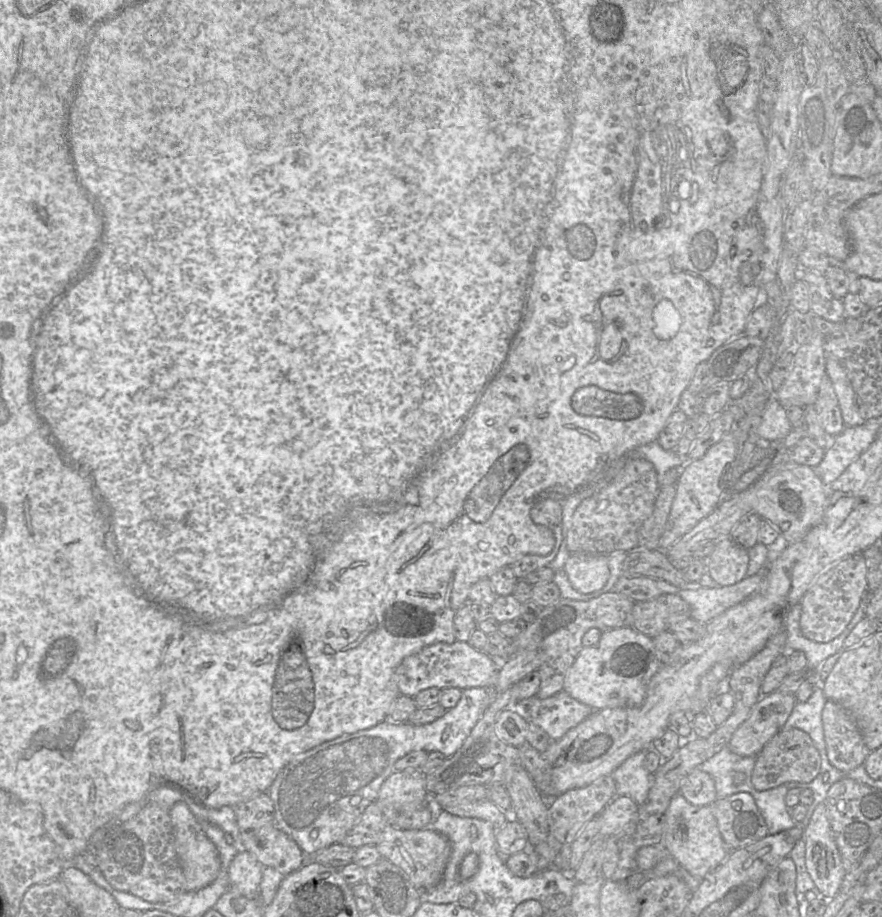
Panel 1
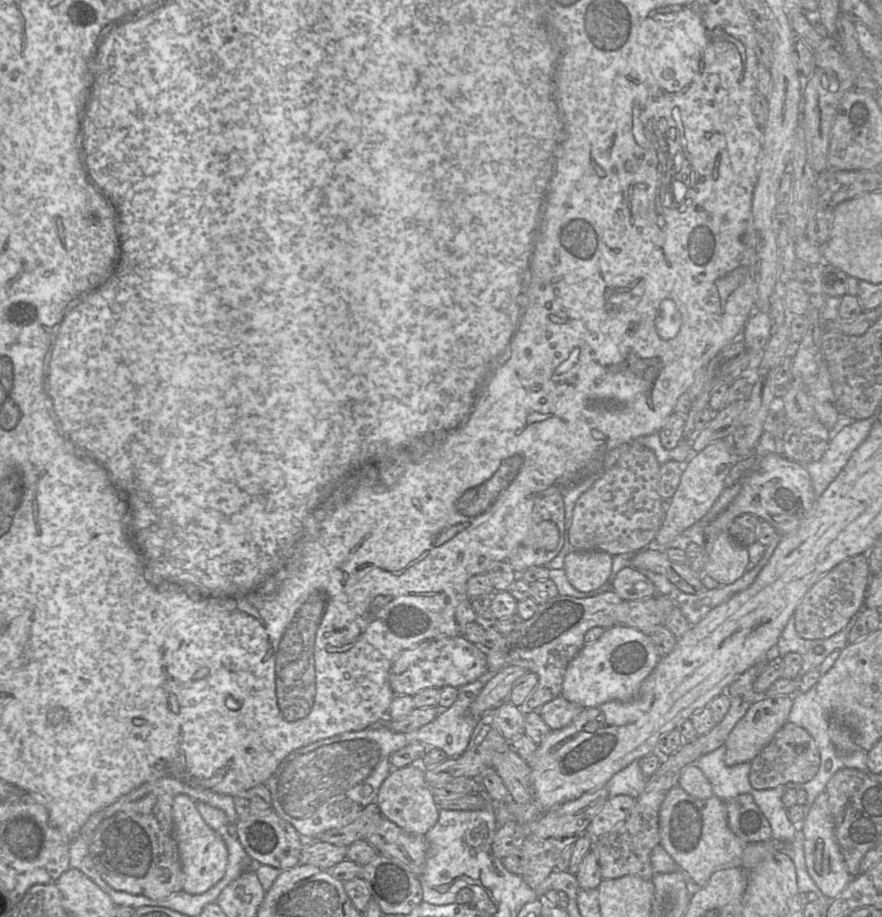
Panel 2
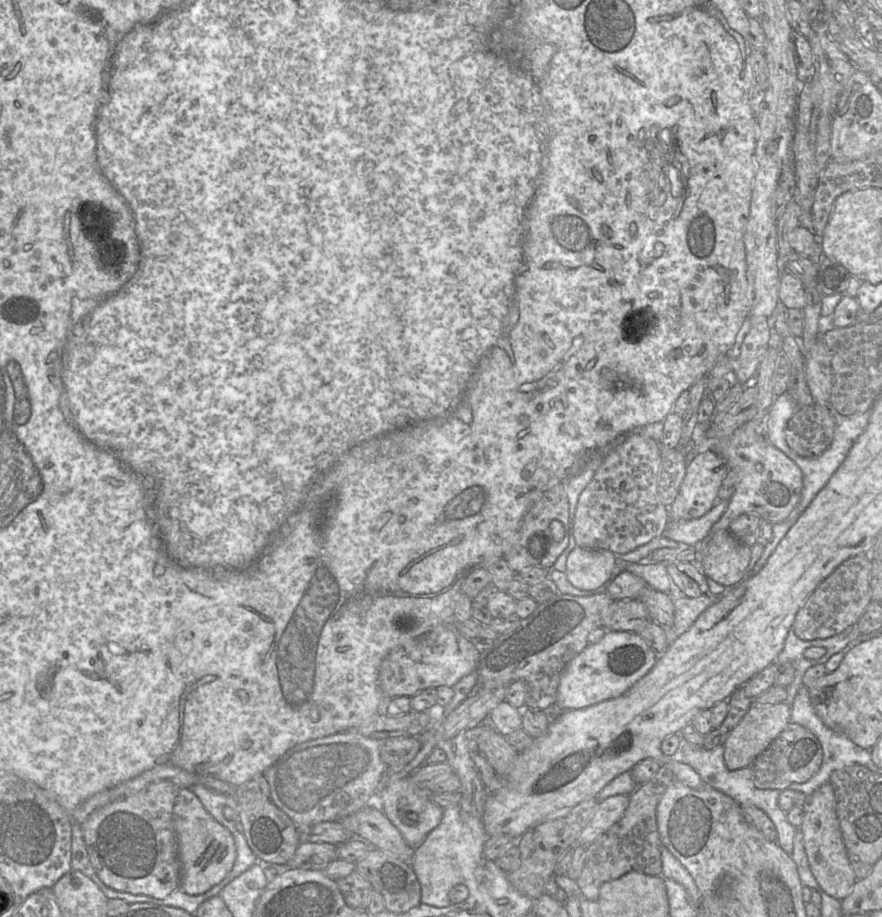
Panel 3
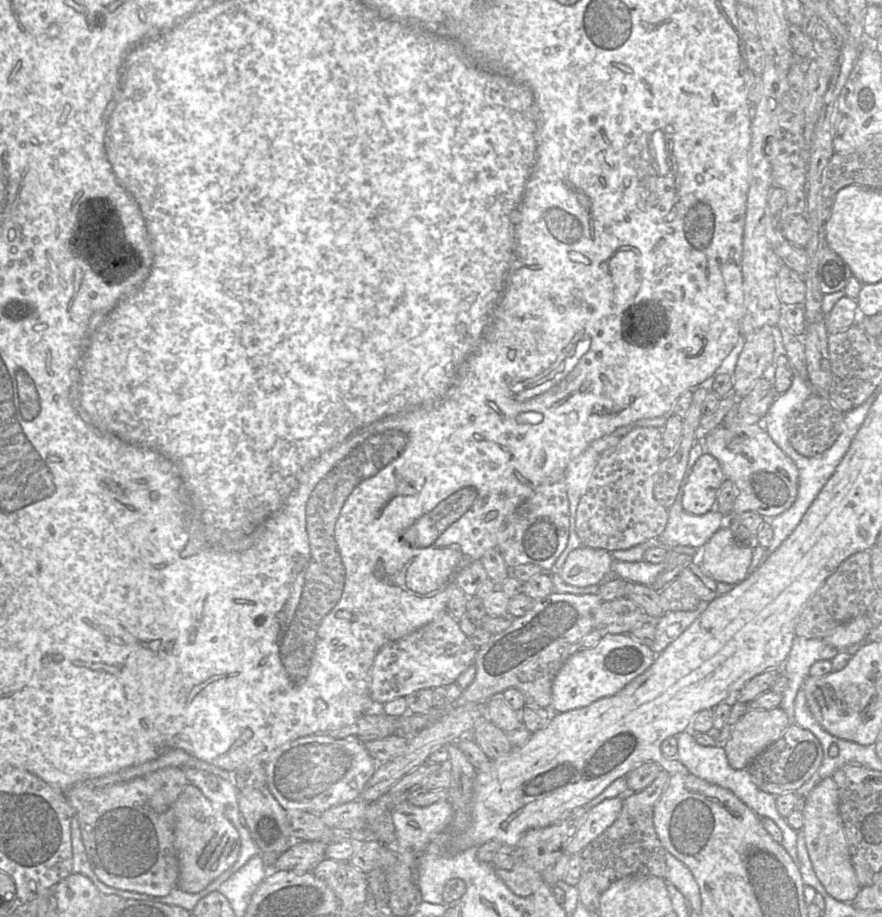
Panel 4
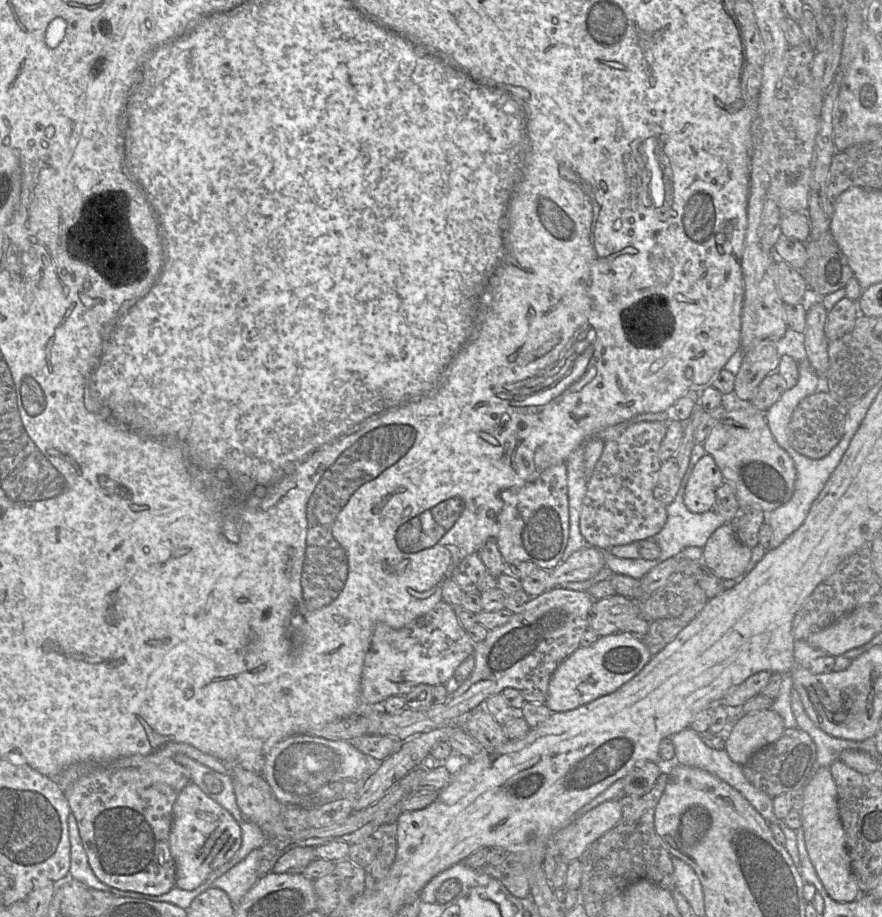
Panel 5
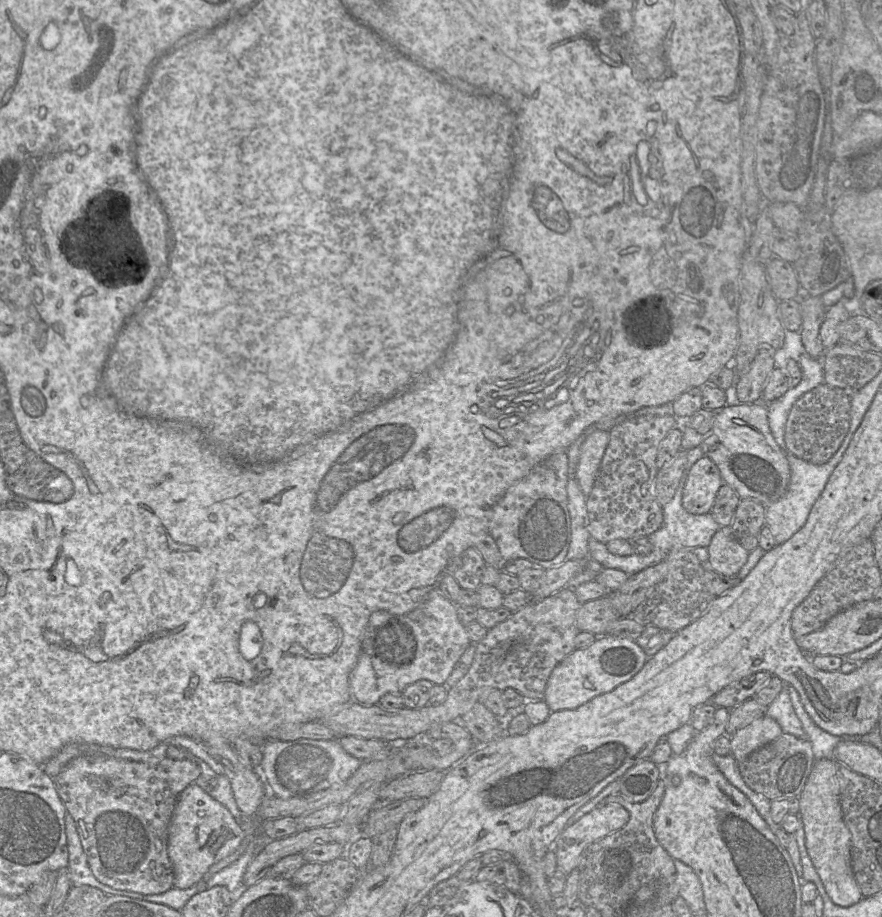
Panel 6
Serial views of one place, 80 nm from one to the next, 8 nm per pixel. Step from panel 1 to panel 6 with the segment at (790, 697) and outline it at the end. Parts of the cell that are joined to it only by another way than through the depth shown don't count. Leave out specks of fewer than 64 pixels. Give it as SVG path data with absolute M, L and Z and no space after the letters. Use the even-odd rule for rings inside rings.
M763 715L731 736L730 755L738 763L743 762L752 752L773 742L782 733L781 727L774 719Z

